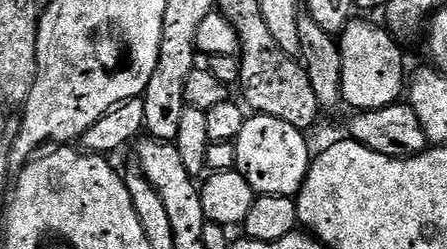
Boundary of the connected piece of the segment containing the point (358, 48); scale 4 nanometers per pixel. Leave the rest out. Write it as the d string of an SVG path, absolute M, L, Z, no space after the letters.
M354 19L340 34L342 99L354 111L383 109L395 104L408 85L408 72L402 62L403 46L381 24L378 25Z

